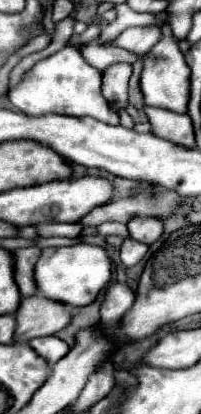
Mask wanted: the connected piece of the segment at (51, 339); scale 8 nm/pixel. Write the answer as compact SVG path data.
M46 336L46 338L36 338L30 342L30 346L44 358L48 358L48 362L58 362L62 356L68 354L68 344L56 336Z

